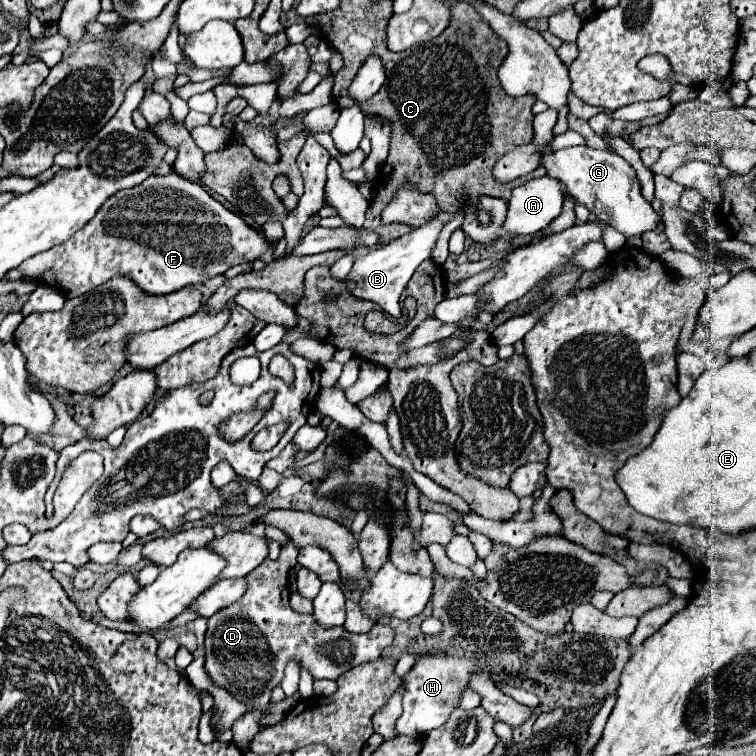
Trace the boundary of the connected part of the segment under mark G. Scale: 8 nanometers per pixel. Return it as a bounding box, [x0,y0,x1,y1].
[542,146,664,240]

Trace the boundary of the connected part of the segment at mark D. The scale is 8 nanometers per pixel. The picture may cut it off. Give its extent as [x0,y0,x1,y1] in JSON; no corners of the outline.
[206,538,394,750]

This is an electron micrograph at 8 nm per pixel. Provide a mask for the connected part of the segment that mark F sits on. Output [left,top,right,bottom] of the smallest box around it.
[6,172,266,298]

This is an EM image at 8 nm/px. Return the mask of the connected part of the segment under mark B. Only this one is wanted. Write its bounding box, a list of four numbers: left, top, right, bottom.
[344,218,444,318]

